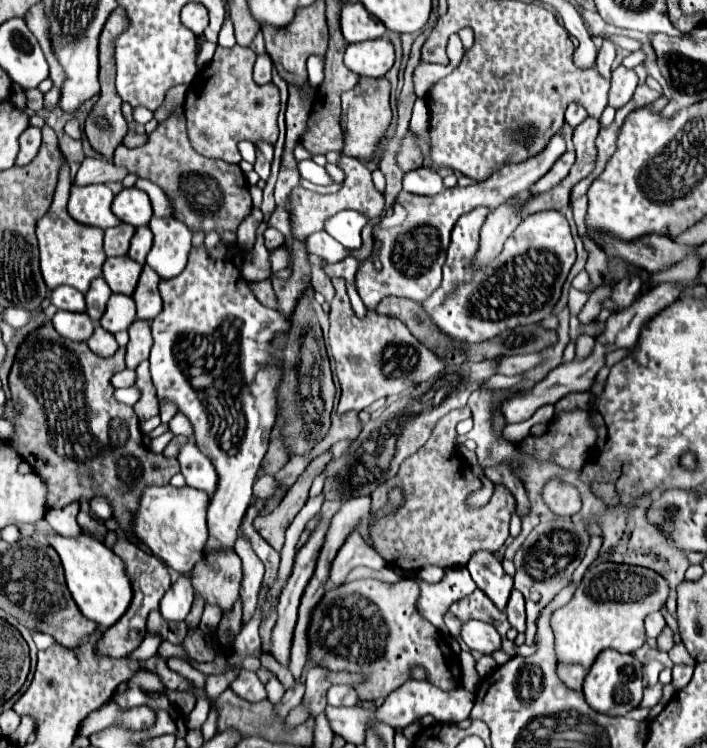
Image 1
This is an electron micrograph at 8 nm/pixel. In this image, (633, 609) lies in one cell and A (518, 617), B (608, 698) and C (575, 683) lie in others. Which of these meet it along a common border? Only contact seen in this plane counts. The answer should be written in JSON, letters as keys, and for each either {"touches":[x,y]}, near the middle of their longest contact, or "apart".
{"A":"apart","B":{"touches":[608,648]},"C":{"touches":[573,662]}}

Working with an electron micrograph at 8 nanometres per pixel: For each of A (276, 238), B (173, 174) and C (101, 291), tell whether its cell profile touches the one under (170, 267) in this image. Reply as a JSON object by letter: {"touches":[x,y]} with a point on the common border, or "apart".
{"A":"apart","B":{"touches":[183,223]},"C":"apart"}

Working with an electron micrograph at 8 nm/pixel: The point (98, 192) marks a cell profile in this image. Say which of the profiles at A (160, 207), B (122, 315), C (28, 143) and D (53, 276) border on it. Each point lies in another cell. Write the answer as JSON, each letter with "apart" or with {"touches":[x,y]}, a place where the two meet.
{"A":"apart","B":"apart","C":"apart","D":{"touches":[75,219]}}

